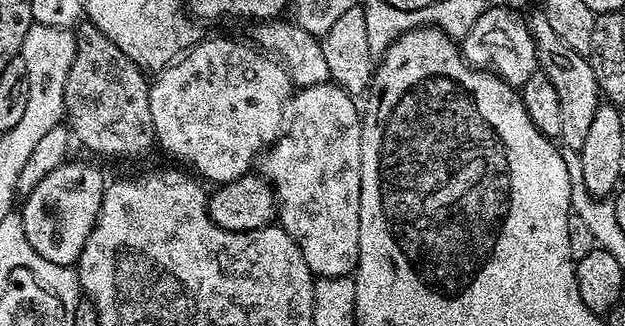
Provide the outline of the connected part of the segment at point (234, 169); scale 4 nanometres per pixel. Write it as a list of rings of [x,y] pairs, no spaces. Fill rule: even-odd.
[[[200,38],[149,83],[156,144],[211,185],[248,174],[285,130],[283,110],[288,110],[293,95],[291,73],[268,52],[248,43]]]

